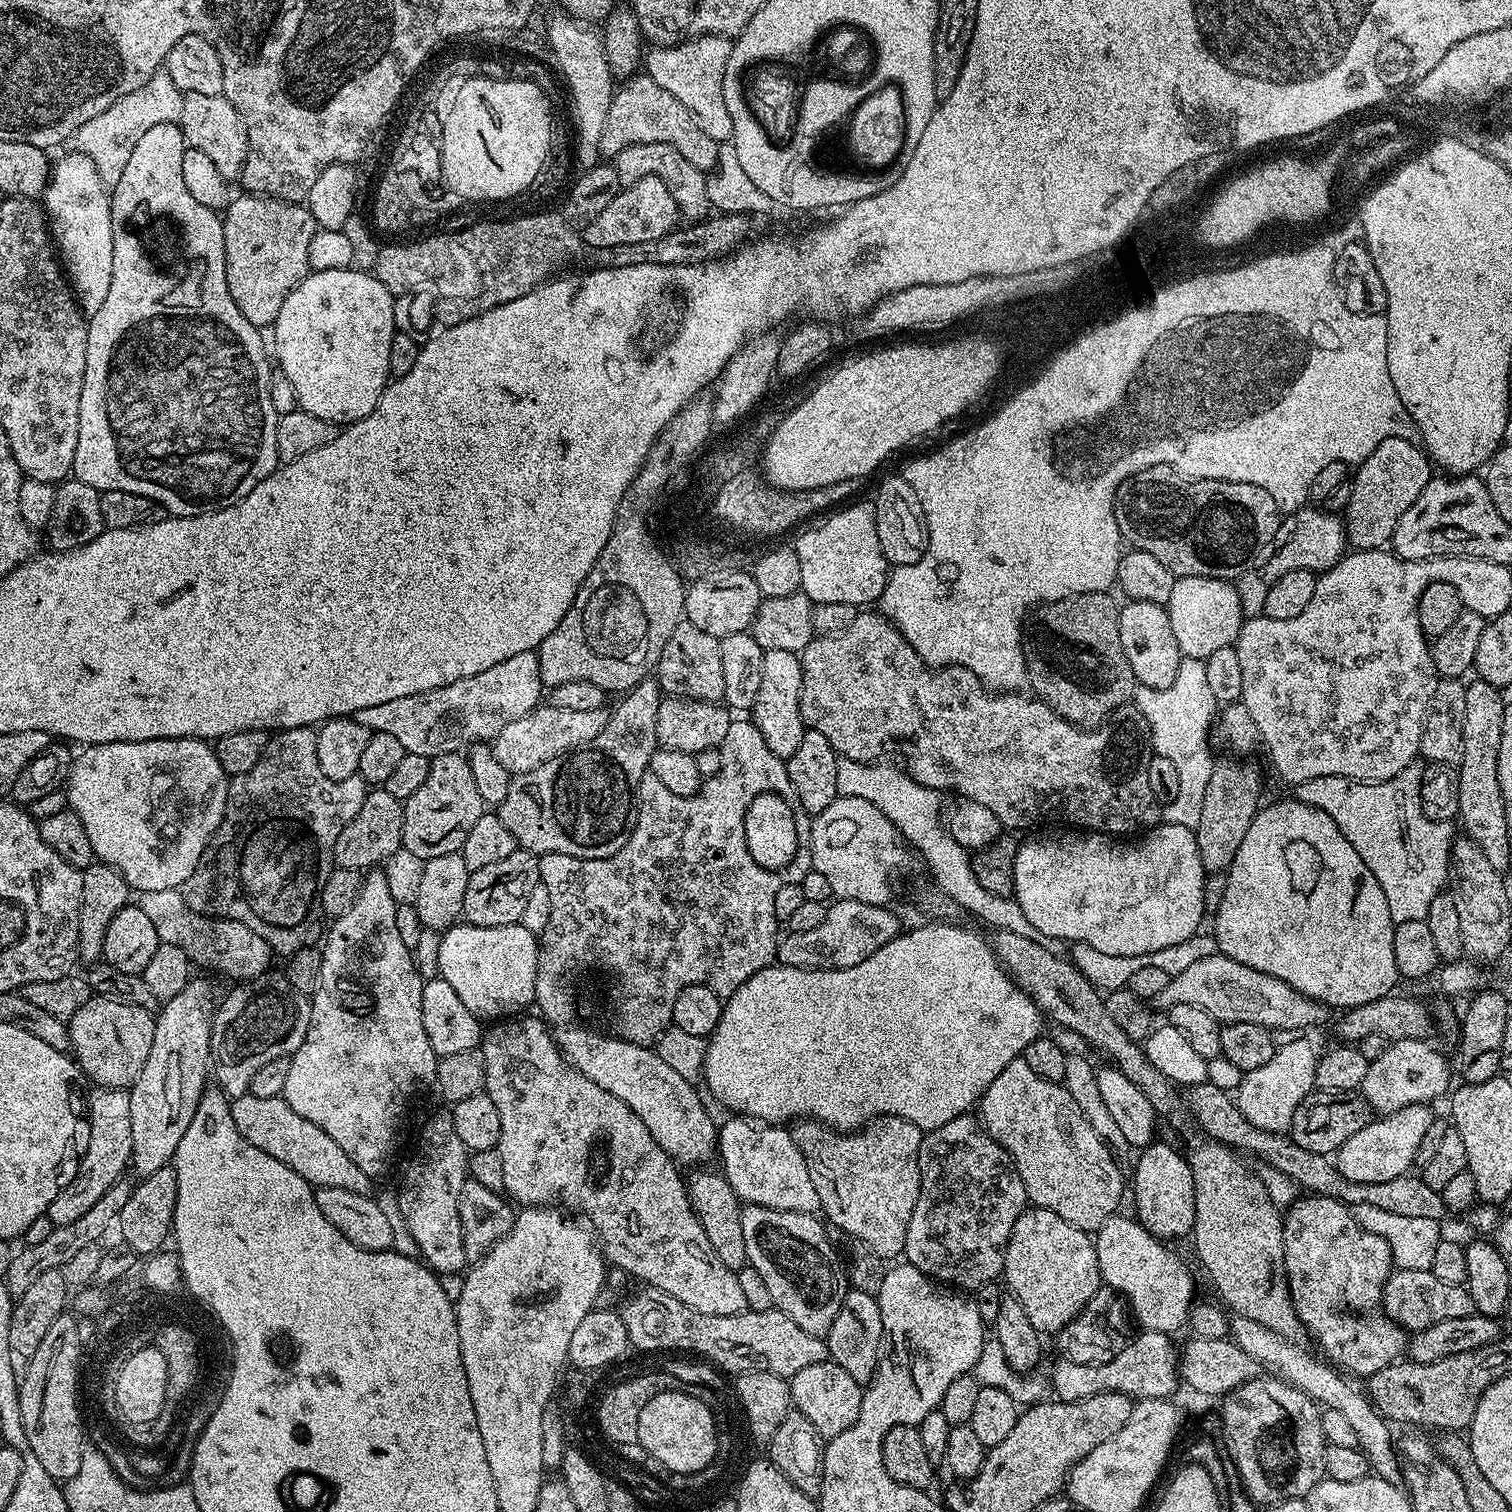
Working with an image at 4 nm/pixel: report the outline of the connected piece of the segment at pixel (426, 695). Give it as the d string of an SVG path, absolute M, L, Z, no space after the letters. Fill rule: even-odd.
M523 652L514 654L514 658L506 658L506 662L498 662L498 666L490 666L490 670L482 670L482 674L458 678L458 682L450 682L450 686L438 686L438 690L426 690L422 694L406 694L406 698L394 698L391 702L381 702L379 706L366 706L366 710L354 713L354 719L371 733L392 735L397 742L402 742L405 752L431 758L458 752L481 742L495 741L497 734L506 730L510 722L518 722L518 718L538 707L541 703L540 691L545 691L545 688L539 655L536 652Z

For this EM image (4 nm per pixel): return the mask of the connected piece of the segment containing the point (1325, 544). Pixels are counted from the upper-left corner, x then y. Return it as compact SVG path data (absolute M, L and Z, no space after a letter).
M1305 506L1297 512L1287 513L1276 531L1274 547L1263 557L1262 566L1244 572L1234 581L1245 617L1251 618L1263 613L1268 588L1274 586L1282 574L1290 574L1290 570L1310 570L1317 574L1327 572L1346 555L1347 544L1348 533L1344 531L1343 519L1337 513L1326 512L1320 506Z

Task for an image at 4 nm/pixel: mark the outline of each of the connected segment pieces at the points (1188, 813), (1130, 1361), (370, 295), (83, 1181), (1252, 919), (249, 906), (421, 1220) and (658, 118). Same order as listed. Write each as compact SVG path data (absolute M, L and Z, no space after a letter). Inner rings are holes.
M1181 659L1178 675L1174 683L1166 686L1166 690L1137 687L1134 706L1150 726L1155 755L1170 758L1170 762L1178 769L1178 798L1163 805L1163 823L1195 830L1202 818L1202 798L1206 798L1206 786L1210 783L1214 767L1208 731L1211 728L1213 731L1218 716L1218 705L1206 679L1203 660Z
M1141 1331L1139 1335L1133 1335L1133 1340L1129 1339L1124 1349L1105 1364L1079 1364L1073 1360L1057 1359L1056 1369L1050 1372L1051 1391L1061 1400L1081 1400L1099 1392L1121 1392L1136 1400L1162 1400L1171 1397L1171 1392L1176 1388L1176 1380L1178 1384L1178 1348L1172 1345L1173 1337L1166 1332Z
M355 267L343 268L342 270L322 270L321 272L312 272L304 277L304 280L291 294L286 298L286 302L282 302L282 310L278 310L278 318L274 325L276 331L276 352L274 348L274 356L278 359L278 367L286 374L286 378L290 378L290 382L294 385L294 394L296 395L296 403L301 409L310 414L314 414L318 418L328 420L337 426L347 426L356 420L366 418L374 410L374 406L378 406L378 398L384 392L390 383L388 375L388 363L390 362L390 342L392 335L398 330L394 322L394 310L392 309L392 301L394 297L388 292L386 286L376 279L375 275L368 270L357 270Z
M93 1087L86 1100L86 1124L87 1128L89 1124L88 1145L84 1148L84 1157L79 1157L74 1178L58 1198L50 1202L46 1213L55 1226L66 1226L66 1222L82 1218L82 1214L86 1214L86 1210L90 1210L90 1206L129 1171L132 1158L129 1089Z
M1295 798L1267 804L1250 822L1250 830L1246 830L1246 838L1242 838L1242 846L1238 846L1234 860L1244 860L1244 868L1256 868L1256 864L1264 864L1264 860L1268 860L1268 872L1228 876L1222 906L1218 906L1214 913L1217 949L1234 958L1234 962L1242 962L1242 966L1282 978L1294 986L1294 990L1327 1004L1332 1010L1357 1008L1391 993L1396 980L1401 979L1394 962L1396 925L1390 918L1390 906L1386 906L1386 894L1382 894L1378 878L1370 874L1370 866L1362 862L1358 850L1354 850L1354 846L1346 842L1342 830L1334 826L1334 818L1330 818L1330 814ZM1284 860L1312 860L1312 880L1304 880L1304 876L1300 876L1300 864L1284 864ZM1284 868L1296 868L1296 872L1288 872L1288 876L1284 876ZM1304 892L1312 892L1314 904L1308 904L1308 896L1304 896Z
M312 726L306 728L285 728L277 731L269 739L266 750L258 762L258 766L254 766L254 770L246 770L246 774L231 777L228 785L226 814L222 818L218 830L210 838L210 842L202 854L194 874L190 874L190 878L186 878L186 882L182 885L186 906L190 906L190 910L200 912L203 916L215 916L221 920L237 920L246 926L250 926L250 930L254 930L254 934L258 934L258 938L262 938L267 942L272 947L273 953L276 954L280 954L280 952L291 954L303 948L313 947L325 935L326 917L319 898L322 886L334 867L332 859L334 842L338 842L338 834L342 834L342 830L350 822L350 818L354 818L354 814L358 814L358 810L362 810L362 802L366 802L370 791L370 785L358 774L345 780L331 780L326 778L326 774L322 774L322 766L318 766L316 734L317 729Z
M451 1115L436 1116L425 1122L420 1132L420 1149L412 1165L405 1170L404 1181L398 1184L406 1226L417 1242L423 1263L437 1274L463 1273L469 1263L466 1246L462 1242L462 1218L458 1218L458 1193L462 1190L462 1182L469 1179L469 1155L462 1138L458 1138L458 1130L454 1130Z
M637 74L625 79L624 84L615 89L610 102L610 110L606 113L606 123L602 126L602 142L600 154L604 158L615 158L626 146L645 144L646 142L662 142L666 146L674 146L690 166L698 166L698 170L708 174L719 162L720 144L710 134L702 131L696 119L658 82L654 82L647 74Z

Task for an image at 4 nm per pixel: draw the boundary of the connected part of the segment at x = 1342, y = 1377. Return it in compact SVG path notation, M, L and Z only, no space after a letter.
M1236 1316L1230 1336L1236 1341L1239 1348L1246 1350L1246 1354L1250 1354L1250 1358L1260 1361L1261 1365L1267 1367L1269 1364L1273 1368L1271 1371L1276 1373L1279 1379L1287 1380L1289 1384L1302 1390L1312 1400L1315 1400L1317 1405L1339 1410L1350 1421L1350 1426L1353 1427L1356 1435L1356 1443L1360 1451L1368 1457L1371 1471L1375 1475L1382 1477L1383 1480L1393 1482L1401 1479L1402 1460L1398 1455L1394 1436L1392 1440L1392 1432L1388 1429L1391 1428L1389 1421L1376 1411L1361 1389L1359 1392L1351 1384L1353 1381L1343 1371L1337 1370L1331 1363L1325 1362L1323 1359L1315 1360L1314 1357L1298 1348L1300 1346L1297 1343L1289 1342L1284 1337L1274 1334L1274 1330L1266 1330L1266 1326L1258 1326L1258 1322L1250 1322L1250 1318Z

